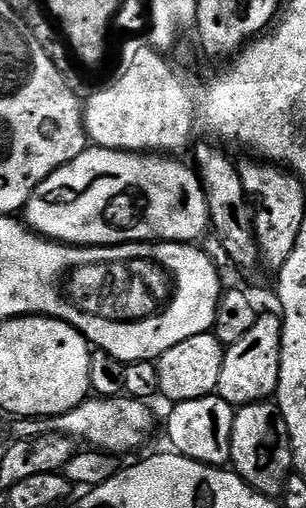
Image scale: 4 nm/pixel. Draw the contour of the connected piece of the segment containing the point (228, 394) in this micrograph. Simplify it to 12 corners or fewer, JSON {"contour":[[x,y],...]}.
{"contour":[[279,313],[225,349],[218,397],[269,401],[280,375]]}

